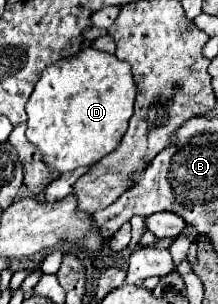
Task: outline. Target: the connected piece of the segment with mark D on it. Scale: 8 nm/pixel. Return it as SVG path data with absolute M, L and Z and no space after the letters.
M95 48L63 58L45 68L27 102L27 140L41 152L49 170L73 172L91 166L121 142L133 116L135 82L131 66Z

